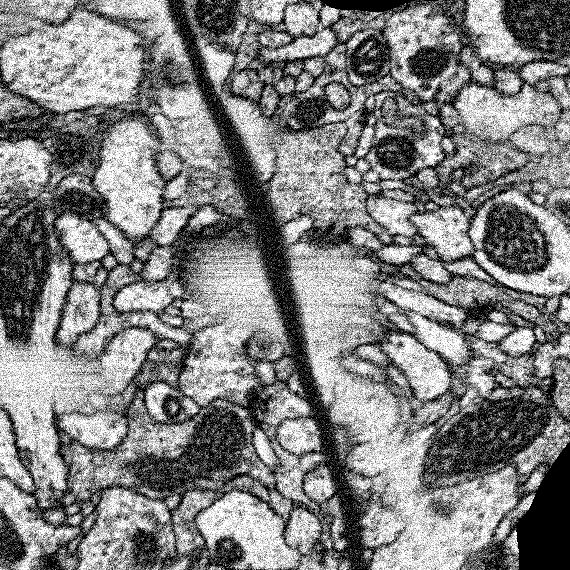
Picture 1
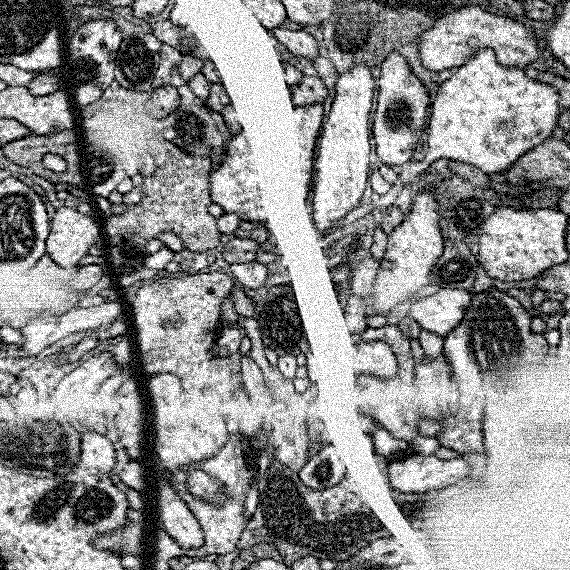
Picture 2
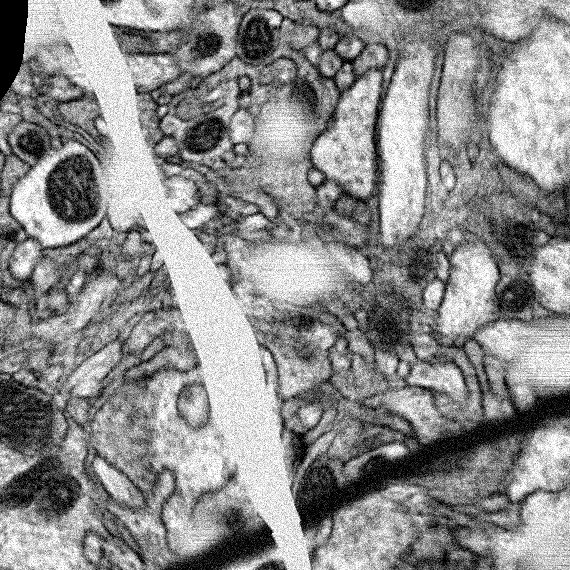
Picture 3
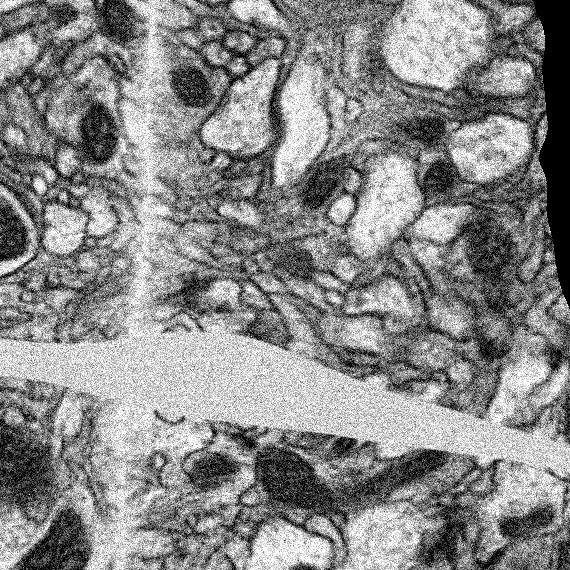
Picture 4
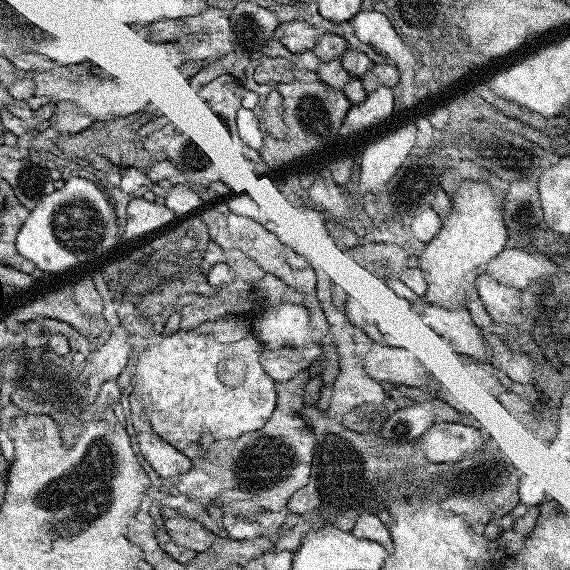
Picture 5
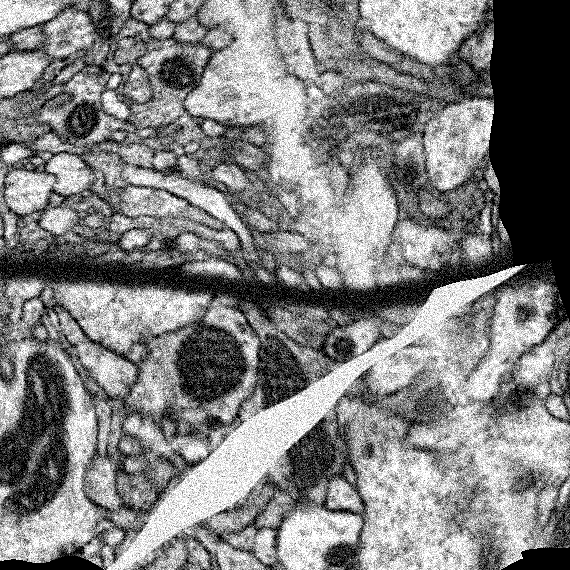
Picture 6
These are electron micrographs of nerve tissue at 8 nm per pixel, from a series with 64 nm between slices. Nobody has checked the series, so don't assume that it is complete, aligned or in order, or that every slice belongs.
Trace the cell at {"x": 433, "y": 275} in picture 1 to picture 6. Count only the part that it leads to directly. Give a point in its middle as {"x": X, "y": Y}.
{"x": 59, "y": 220}

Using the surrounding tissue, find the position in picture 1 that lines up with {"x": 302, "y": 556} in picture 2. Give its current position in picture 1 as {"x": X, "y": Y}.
{"x": 201, "y": 487}

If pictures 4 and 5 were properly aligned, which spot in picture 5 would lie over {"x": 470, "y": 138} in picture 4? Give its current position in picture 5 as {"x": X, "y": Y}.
{"x": 566, "y": 179}

